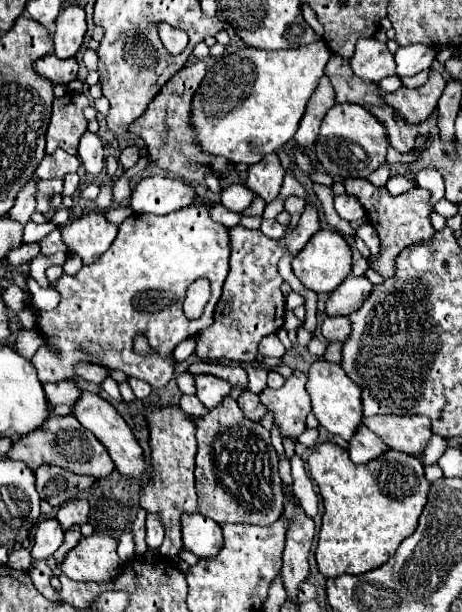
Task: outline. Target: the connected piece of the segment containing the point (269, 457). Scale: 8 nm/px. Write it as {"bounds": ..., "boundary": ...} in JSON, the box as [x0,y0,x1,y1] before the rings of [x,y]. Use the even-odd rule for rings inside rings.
{"bounds":[191,397,283,525],"boundary":[[[225,397],[217,407],[209,409],[203,417],[191,417],[193,425],[197,427],[197,465],[195,465],[195,483],[199,495],[199,513],[211,517],[215,523],[249,523],[249,525],[271,525],[281,517],[283,507],[283,493],[281,493],[281,477],[277,471],[277,451],[271,445],[269,431],[243,415],[237,401]]]}

